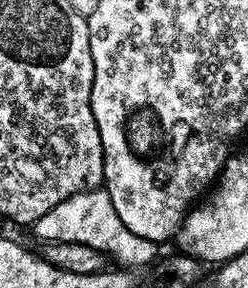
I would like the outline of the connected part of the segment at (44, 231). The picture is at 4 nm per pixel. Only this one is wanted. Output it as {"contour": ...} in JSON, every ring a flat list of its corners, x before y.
{"contour":[[95,188,92,192,79,192,66,202,58,202,50,214,42,214,34,225,36,236,40,242,78,242,82,246,92,246,112,256,116,260,121,260,121,265,132,266,128,264,144,264,147,260,155,261,157,259,158,245,152,240,138,238,138,234,126,230,122,226,122,218,118,218,118,210,114,210,114,202,110,202,110,194,103,188]]}

